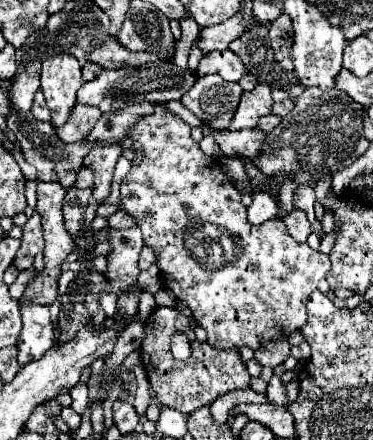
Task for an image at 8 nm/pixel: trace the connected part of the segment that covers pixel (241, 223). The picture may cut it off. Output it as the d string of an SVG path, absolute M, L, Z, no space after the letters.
M155 104L155 112L149 114L149 116L143 116L139 118L129 130L127 130L127 138L131 138L133 142L133 150L143 150L143 158L141 162L131 168L131 172L121 180L121 198L119 198L119 208L125 210L127 214L131 214L135 220L137 220L137 226L141 228L143 232L143 240L145 240L145 246L153 248L155 252L155 258L157 258L157 264L159 264L159 270L161 270L161 280L163 280L163 286L169 288L177 300L183 300L195 314L195 318L199 320L199 324L205 328L207 332L207 342L217 346L217 348L229 348L229 346L249 346L251 350L257 350L261 344L267 344L271 340L287 340L287 336L295 330L299 330L307 318L307 310L305 310L305 302L309 298L309 294L317 288L319 280L323 280L329 272L329 256L317 252L317 250L311 250L307 244L297 244L293 242L293 238L289 238L287 230L285 230L285 224L279 220L279 218L273 218L269 220L267 224L261 224L261 226L251 226L249 220L247 220L247 208L241 204L241 192L237 192L237 188L229 182L227 174L223 172L221 168L221 162L217 158L211 158L207 156L199 142L195 142L191 138L191 126L181 120L179 116L171 114L167 110L165 104Z

